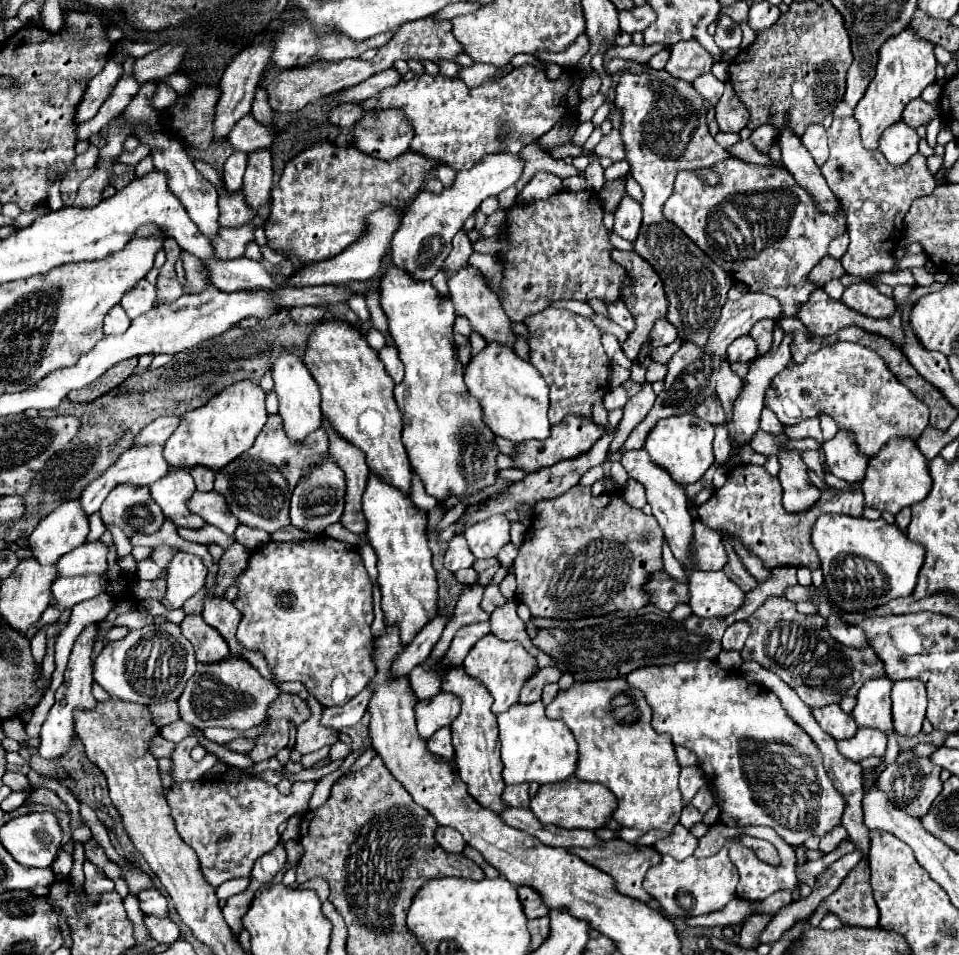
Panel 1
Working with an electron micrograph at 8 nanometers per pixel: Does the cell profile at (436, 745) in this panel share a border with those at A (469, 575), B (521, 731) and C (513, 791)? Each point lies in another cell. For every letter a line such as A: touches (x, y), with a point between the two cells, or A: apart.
A: apart
B: apart
C: apart

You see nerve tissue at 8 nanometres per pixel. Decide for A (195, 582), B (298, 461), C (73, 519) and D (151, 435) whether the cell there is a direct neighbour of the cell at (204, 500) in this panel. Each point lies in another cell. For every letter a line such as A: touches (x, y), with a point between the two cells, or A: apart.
A: apart
B: touches (226, 505)
C: apart
D: apart

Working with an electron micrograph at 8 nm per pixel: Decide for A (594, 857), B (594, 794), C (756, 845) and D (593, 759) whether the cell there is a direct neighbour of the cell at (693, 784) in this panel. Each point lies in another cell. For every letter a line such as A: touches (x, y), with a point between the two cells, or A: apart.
A: apart
B: apart
C: apart
D: touches (679, 788)

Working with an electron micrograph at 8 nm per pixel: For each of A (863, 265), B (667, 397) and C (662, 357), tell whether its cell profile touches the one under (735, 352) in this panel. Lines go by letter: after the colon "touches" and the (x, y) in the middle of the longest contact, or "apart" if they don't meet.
A: apart
B: touches (732, 342)
C: apart

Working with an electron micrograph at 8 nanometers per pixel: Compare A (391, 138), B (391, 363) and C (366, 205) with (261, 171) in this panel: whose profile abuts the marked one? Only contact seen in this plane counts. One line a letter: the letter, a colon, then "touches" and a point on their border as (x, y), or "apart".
A: apart
B: apart
C: touches (270, 193)

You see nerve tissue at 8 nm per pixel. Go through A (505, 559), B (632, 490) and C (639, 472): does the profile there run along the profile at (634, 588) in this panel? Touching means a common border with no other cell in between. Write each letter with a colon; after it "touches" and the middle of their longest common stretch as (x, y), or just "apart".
A: touches (515, 557)
B: touches (627, 504)
C: touches (659, 525)

